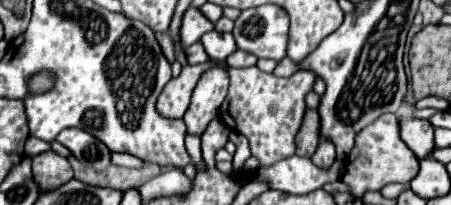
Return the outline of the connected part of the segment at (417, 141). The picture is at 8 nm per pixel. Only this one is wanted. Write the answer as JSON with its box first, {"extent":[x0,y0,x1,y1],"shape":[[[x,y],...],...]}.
{"extent":[400,120,434,158],"shape":[[[400,120],[400,136],[406,142],[406,146],[420,158],[428,158],[434,152],[434,126],[428,120]]]}

